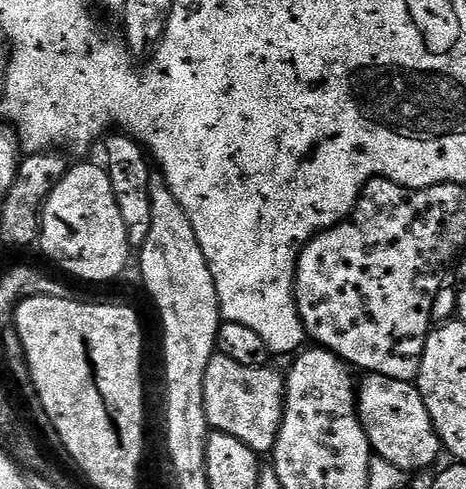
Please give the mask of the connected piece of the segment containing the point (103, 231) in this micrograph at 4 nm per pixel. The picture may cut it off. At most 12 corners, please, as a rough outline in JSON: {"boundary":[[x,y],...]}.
{"boundary":[[68,166],[43,205],[41,244],[87,283],[118,280],[133,248],[113,185]]}

